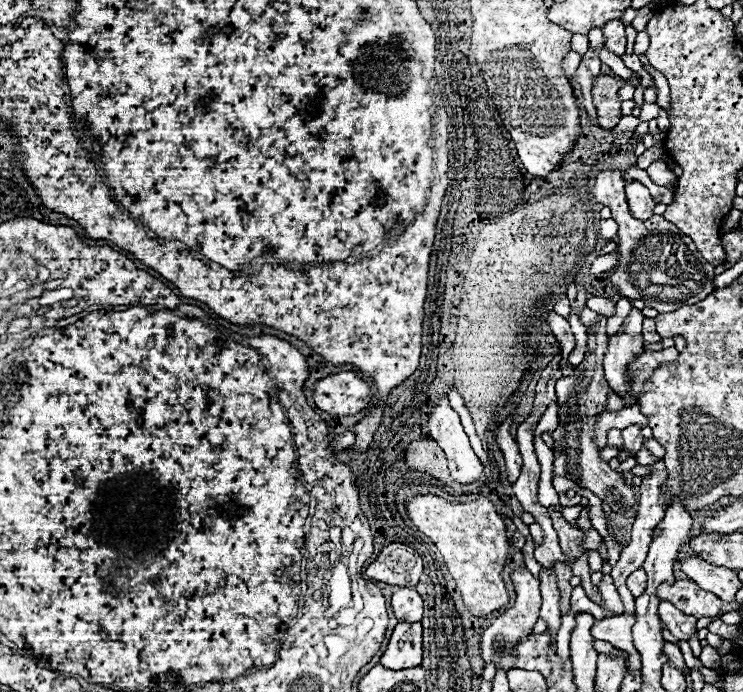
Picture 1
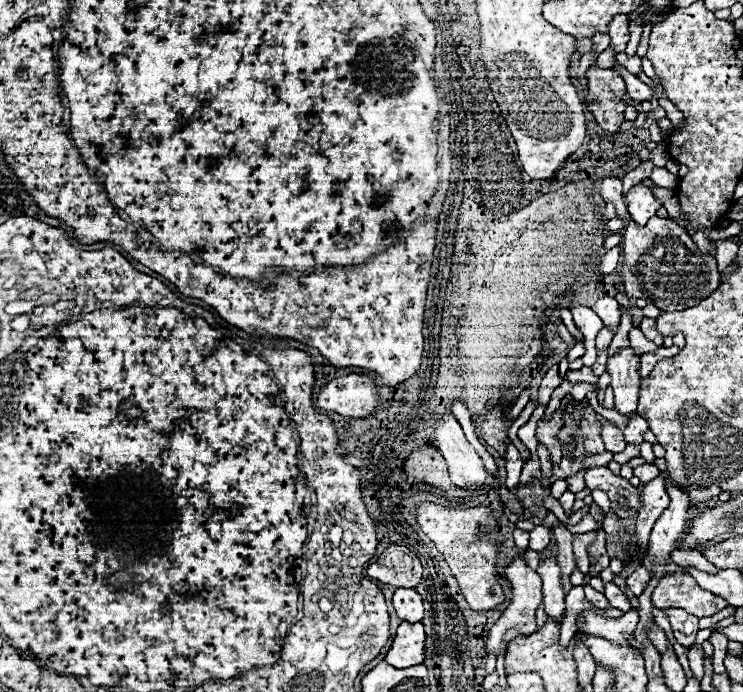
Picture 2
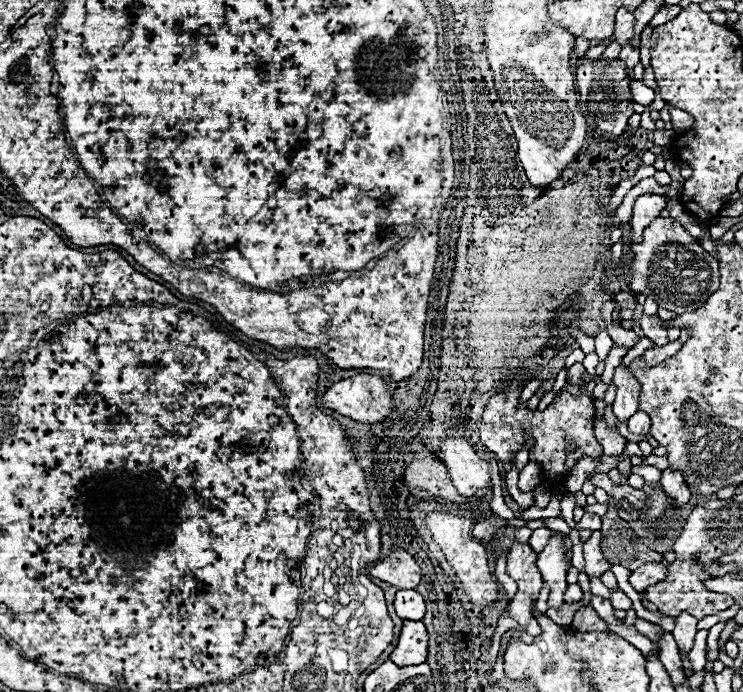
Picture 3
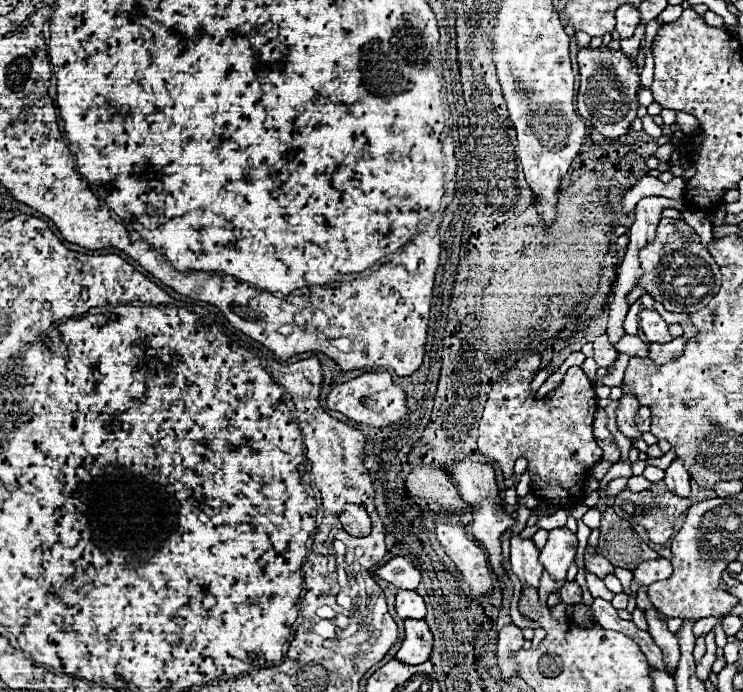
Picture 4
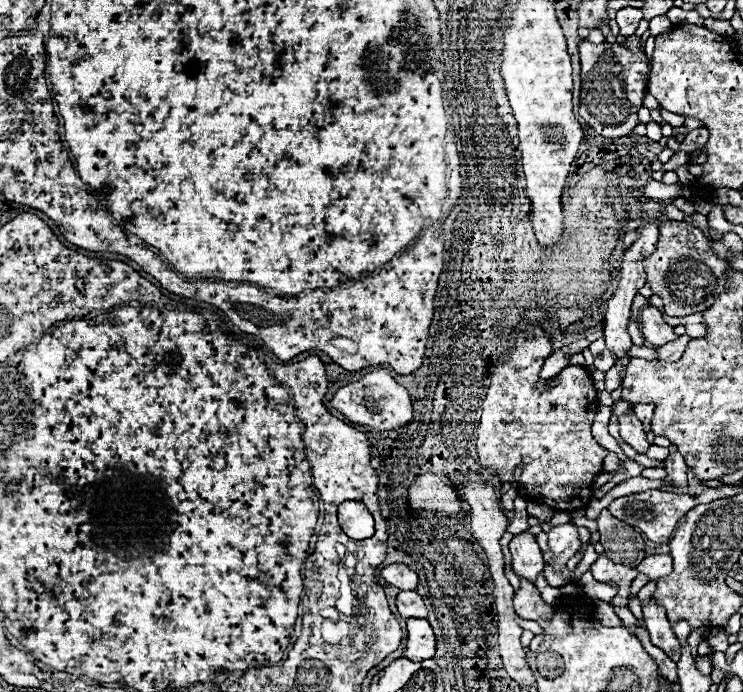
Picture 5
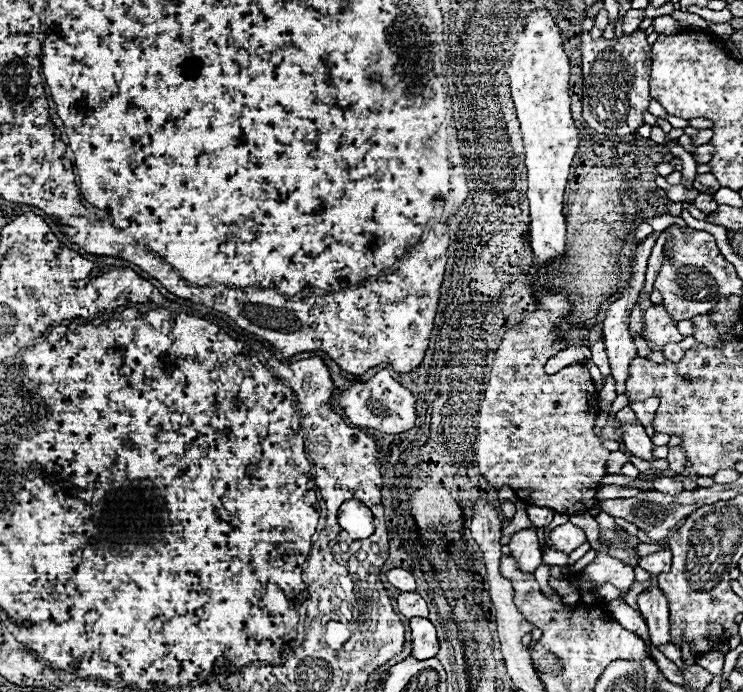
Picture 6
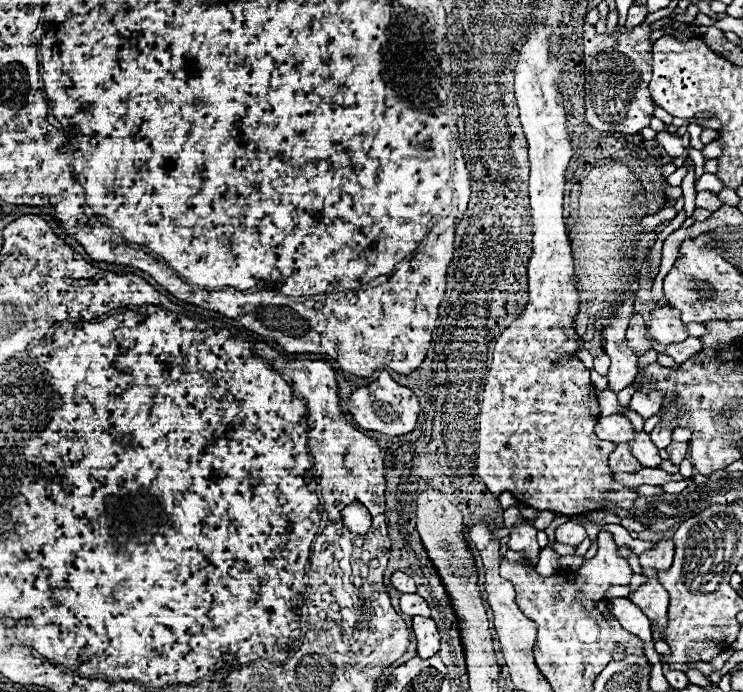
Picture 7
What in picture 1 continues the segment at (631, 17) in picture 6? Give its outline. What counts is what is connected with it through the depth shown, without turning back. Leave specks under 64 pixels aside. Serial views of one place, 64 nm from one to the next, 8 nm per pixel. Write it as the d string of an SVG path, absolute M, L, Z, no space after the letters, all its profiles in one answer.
M620 18L610 20L604 26L604 36L606 36L606 48L618 56L622 56L626 52L626 26L622 24Z

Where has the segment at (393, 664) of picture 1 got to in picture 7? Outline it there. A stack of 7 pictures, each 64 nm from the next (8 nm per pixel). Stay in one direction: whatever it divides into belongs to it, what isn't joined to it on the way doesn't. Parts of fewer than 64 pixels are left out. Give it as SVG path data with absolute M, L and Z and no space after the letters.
M414 616L412 630L414 630L416 640L418 640L418 656L420 658L436 656L440 650L440 636L438 636L436 622L432 618Z

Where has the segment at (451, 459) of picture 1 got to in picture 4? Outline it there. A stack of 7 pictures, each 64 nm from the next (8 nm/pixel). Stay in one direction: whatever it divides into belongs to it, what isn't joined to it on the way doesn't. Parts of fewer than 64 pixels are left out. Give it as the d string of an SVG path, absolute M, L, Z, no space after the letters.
M468 458L460 460L454 468L452 468L452 478L460 490L460 496L464 502L468 502L474 508L474 520L472 520L472 534L474 538L488 550L488 562L492 566L492 572L498 578L500 588L504 590L506 584L500 580L504 570L500 566L502 562L502 548L500 548L500 536L514 524L514 518L510 518L506 512L500 512L500 506L496 502L496 480L494 480L494 468L490 464L482 464L482 462L472 462Z

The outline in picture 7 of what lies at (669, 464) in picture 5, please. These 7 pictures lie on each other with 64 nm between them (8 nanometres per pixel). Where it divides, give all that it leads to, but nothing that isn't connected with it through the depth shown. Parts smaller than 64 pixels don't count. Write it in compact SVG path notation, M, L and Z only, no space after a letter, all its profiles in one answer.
M672 442L666 450L668 450L668 454L670 454L670 462L678 466L678 464L686 458L686 452L688 452L688 442Z

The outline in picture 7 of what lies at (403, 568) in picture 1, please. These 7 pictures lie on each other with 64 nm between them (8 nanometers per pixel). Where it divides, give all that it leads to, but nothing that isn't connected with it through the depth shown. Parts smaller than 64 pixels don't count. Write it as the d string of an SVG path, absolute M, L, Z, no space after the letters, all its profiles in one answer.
M394 572L392 574L392 586L398 588L400 592L416 592L416 582L412 576L404 574L404 572Z

